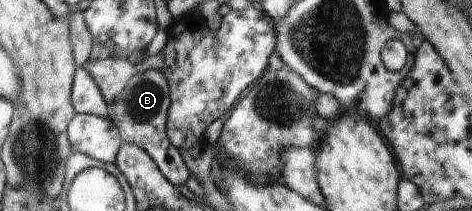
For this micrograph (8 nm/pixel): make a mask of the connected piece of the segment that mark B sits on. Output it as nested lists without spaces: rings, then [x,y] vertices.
[[[148,69],[134,74],[120,92],[120,95],[109,105],[109,118],[116,124],[123,142],[138,144],[153,158],[158,169],[174,187],[184,185],[192,175],[185,167],[181,151],[170,143],[166,122],[171,97],[165,75],[160,70]]]

